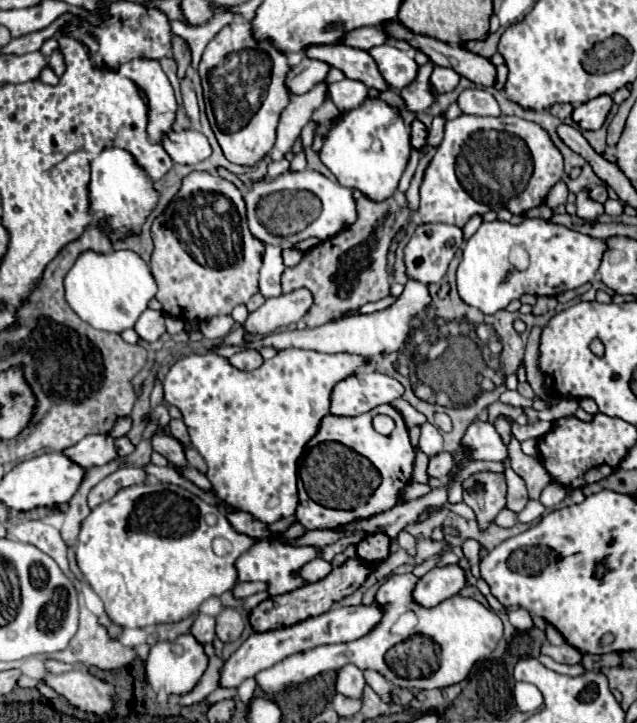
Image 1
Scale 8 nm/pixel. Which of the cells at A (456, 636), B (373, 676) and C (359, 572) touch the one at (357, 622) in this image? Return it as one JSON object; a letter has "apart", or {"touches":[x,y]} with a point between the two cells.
{"A":{"touches":[329,643]},"B":"apart","C":{"touches":[295,623]}}

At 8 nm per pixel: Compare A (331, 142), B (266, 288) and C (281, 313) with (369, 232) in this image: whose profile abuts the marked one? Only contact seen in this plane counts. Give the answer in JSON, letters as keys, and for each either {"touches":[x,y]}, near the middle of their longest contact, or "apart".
{"A":{"touches":[370,198]},"B":{"touches":[280,280]},"C":{"touches":[311,294]}}

